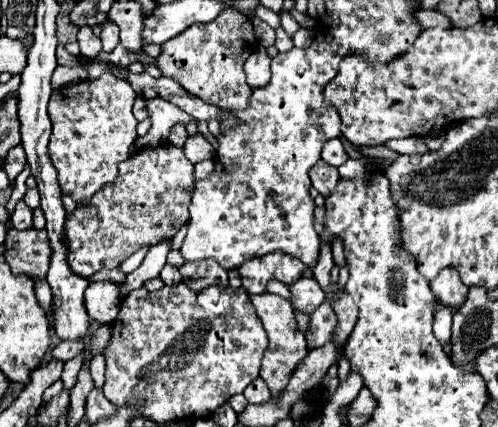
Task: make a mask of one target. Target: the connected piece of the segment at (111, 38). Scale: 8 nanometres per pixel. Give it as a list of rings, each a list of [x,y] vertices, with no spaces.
[[[108,22],[104,28],[102,28],[102,50],[104,52],[112,52],[116,46],[118,46],[118,26],[114,22]]]

